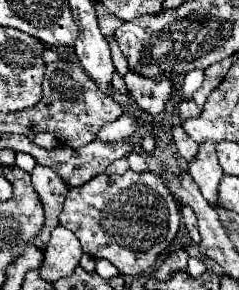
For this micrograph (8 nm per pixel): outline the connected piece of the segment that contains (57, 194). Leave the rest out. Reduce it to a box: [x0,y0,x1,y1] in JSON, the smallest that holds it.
[32,168,68,250]

